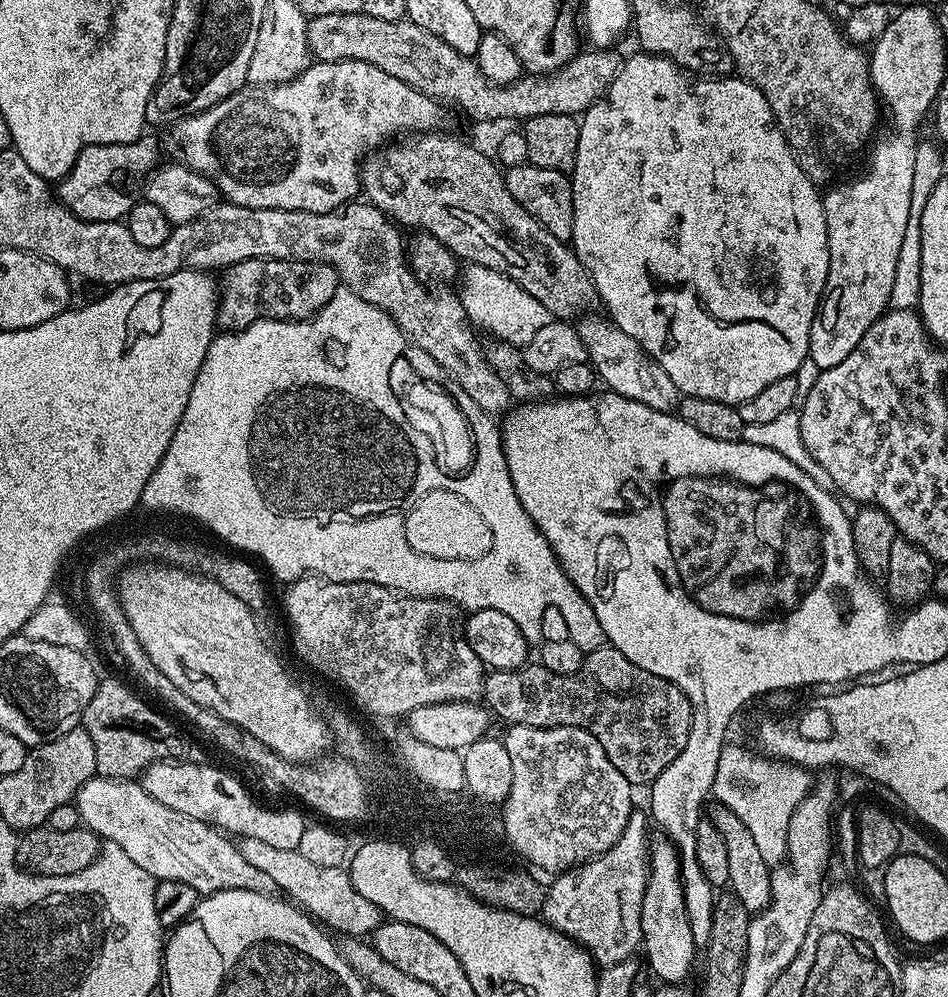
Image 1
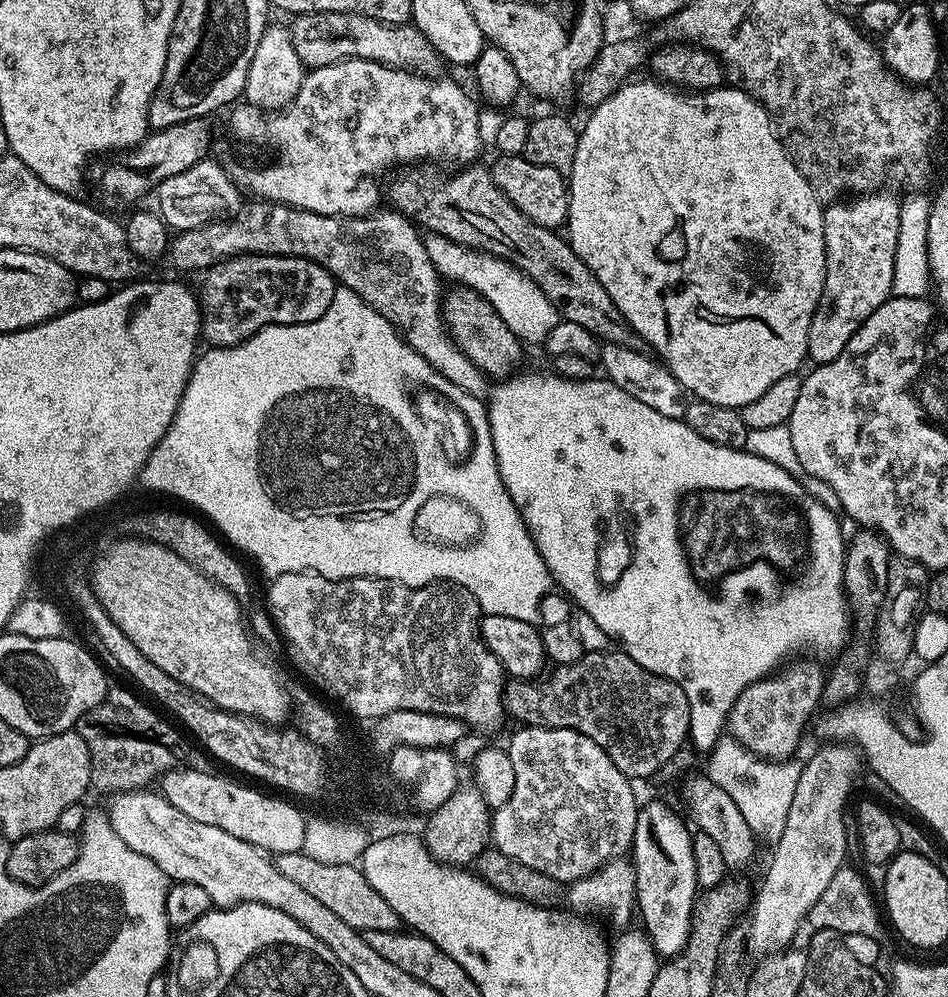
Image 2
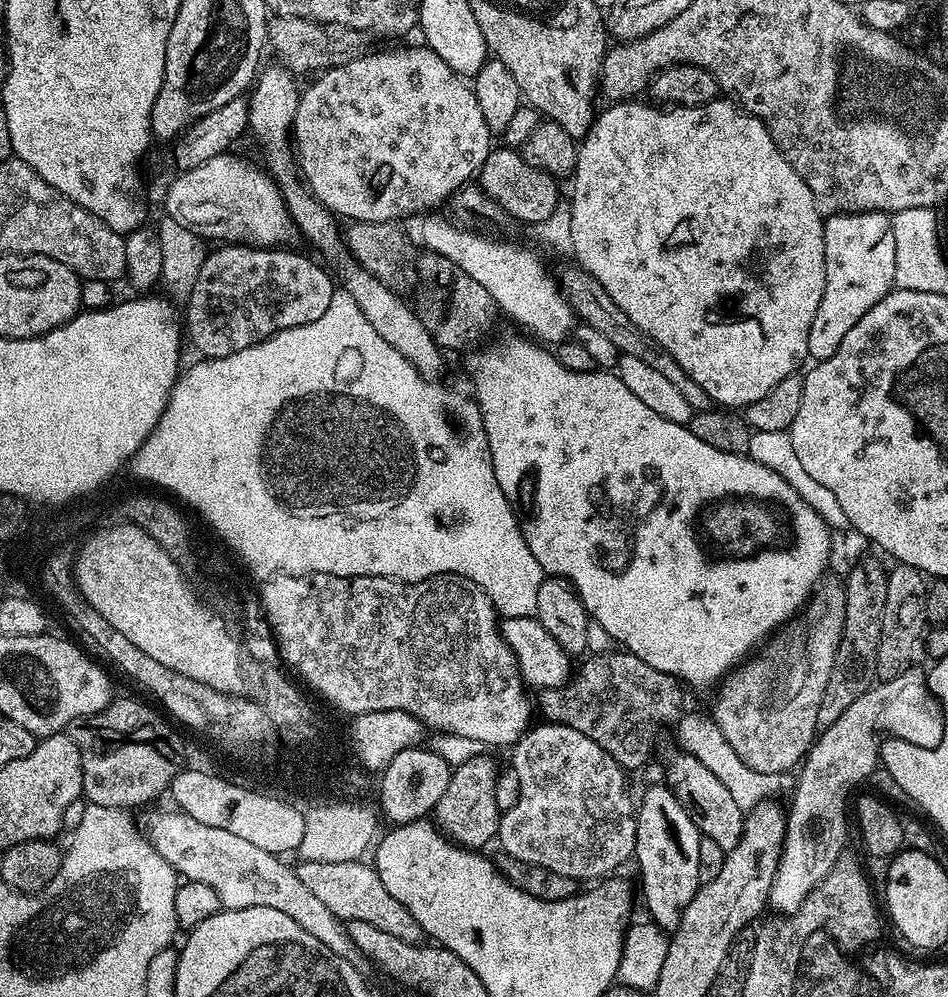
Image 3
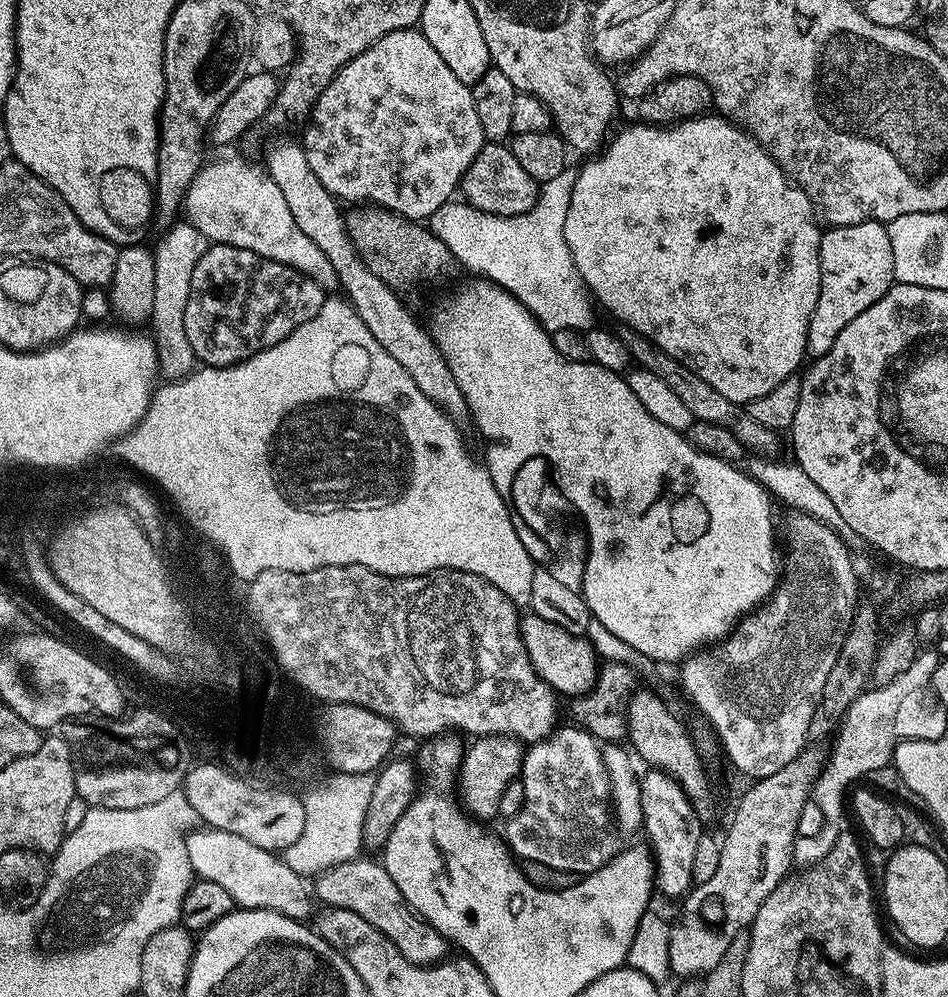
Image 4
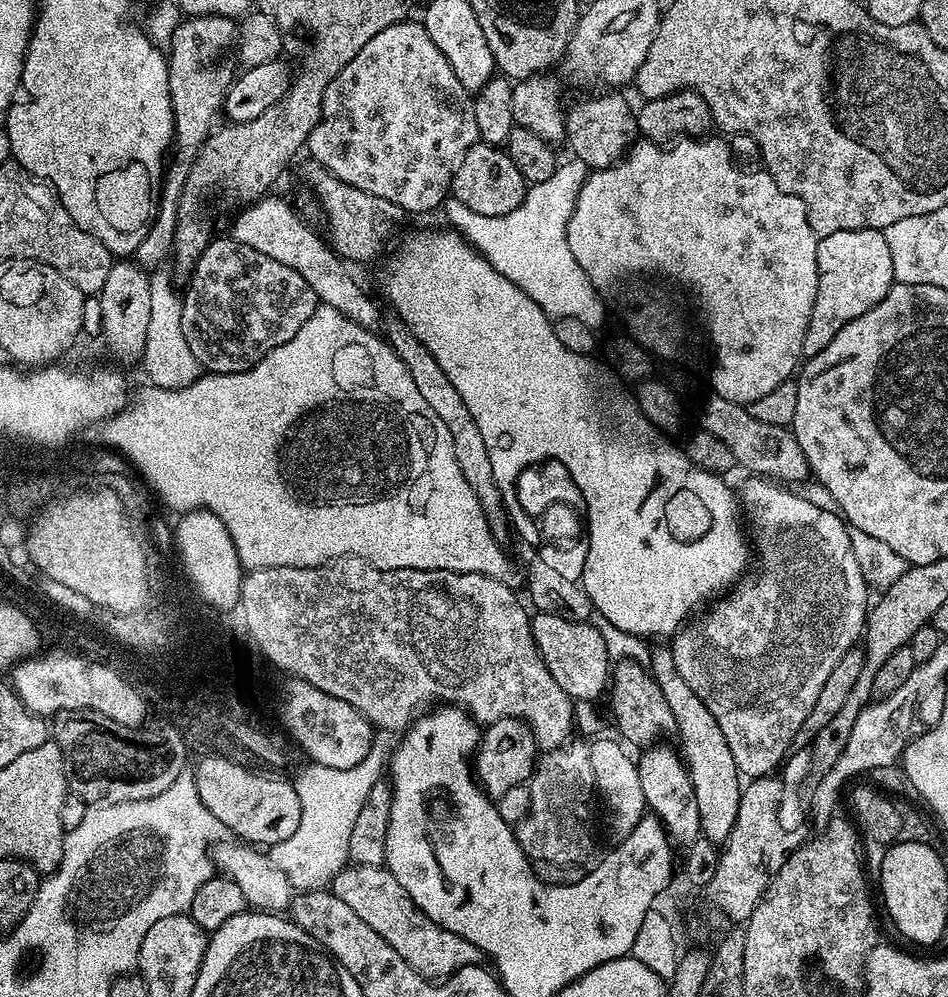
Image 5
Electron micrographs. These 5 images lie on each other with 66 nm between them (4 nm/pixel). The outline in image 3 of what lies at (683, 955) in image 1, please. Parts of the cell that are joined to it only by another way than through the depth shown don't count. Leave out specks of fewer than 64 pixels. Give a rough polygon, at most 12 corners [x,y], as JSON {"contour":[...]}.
{"contour":[[664,784],[636,808],[647,915],[671,934],[701,885],[690,814]]}

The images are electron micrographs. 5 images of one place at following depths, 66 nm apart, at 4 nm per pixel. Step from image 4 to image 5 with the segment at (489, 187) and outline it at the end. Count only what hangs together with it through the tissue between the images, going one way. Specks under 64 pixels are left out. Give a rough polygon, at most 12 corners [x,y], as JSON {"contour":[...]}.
{"contour":[[477,142],[450,196],[474,214],[505,216],[526,182],[500,146]]}

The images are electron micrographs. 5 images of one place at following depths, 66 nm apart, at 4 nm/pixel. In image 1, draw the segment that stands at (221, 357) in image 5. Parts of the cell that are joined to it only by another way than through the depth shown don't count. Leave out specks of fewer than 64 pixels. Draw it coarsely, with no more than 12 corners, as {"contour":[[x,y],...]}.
{"contour":[[248,259],[223,271],[217,323],[302,320],[340,287],[329,264]]}

